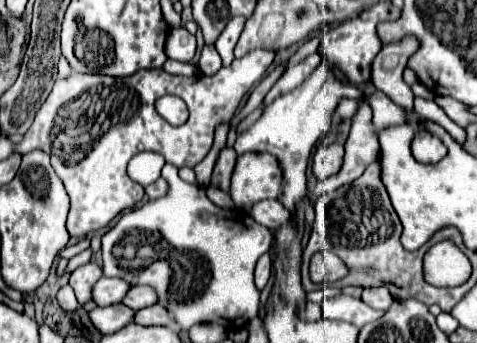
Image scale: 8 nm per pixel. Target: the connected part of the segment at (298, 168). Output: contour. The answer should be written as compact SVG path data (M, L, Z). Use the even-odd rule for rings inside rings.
M321 62L321 66L293 92L283 94L277 98L267 110L261 114L261 118L245 132L237 136L235 142L235 152L245 154L245 152L269 152L277 156L283 176L285 176L285 186L283 194L279 200L293 212L297 202L305 196L305 170L307 170L307 160L311 156L311 150L315 148L317 140L323 136L325 128L329 128L331 118L335 114L339 98L359 98L363 96L363 90L355 86L349 86L345 82L339 82L335 76L335 70L331 68L329 62Z

